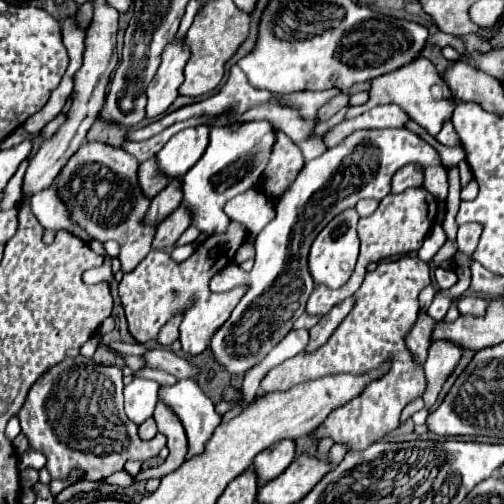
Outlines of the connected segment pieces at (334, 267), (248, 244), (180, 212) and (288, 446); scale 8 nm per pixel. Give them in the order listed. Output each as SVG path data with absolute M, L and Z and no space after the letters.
M354 208L346 210L338 214L334 220L330 220L330 224L326 224L324 230L316 236L310 248L310 276L314 284L322 284L326 288L340 288L342 284L346 284L346 280L350 278L354 270L356 258L358 258L356 222L358 222L356 210Z
M249 240L246 241L238 250L235 256L237 264L253 258L255 256L255 241Z
M176 208L166 220L162 220L156 228L156 236L152 240L154 250L170 250L178 242L180 234L190 226L190 212L186 208Z
M282 440L274 444L274 448L268 448L266 452L260 452L254 458L254 470L258 476L258 488L280 476L284 468L288 468L294 460L294 442L292 440Z

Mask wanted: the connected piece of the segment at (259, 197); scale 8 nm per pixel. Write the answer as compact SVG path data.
M246 190L232 198L226 206L224 212L228 214L230 220L238 220L246 224L246 228L258 236L268 222L274 220L274 206L268 204L268 198L258 192L258 190Z

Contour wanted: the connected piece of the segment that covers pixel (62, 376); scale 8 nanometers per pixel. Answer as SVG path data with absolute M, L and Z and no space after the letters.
M80 356L78 360L64 360L62 364L50 368L40 376L30 388L24 406L18 412L22 434L28 438L30 448L46 456L46 468L52 478L66 480L72 470L80 470L82 476L78 482L90 482L106 478L124 468L128 460L148 460L158 456L166 446L166 436L156 434L152 440L142 440L138 436L138 426L124 414L122 402L122 372L116 366L100 366L94 360Z

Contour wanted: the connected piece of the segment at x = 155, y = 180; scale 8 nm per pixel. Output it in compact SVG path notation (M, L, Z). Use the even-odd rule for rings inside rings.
M152 158L152 160L146 160L146 164L140 164L138 184L146 198L154 198L160 190L168 186L168 178L158 172L158 166L154 164L154 158Z

